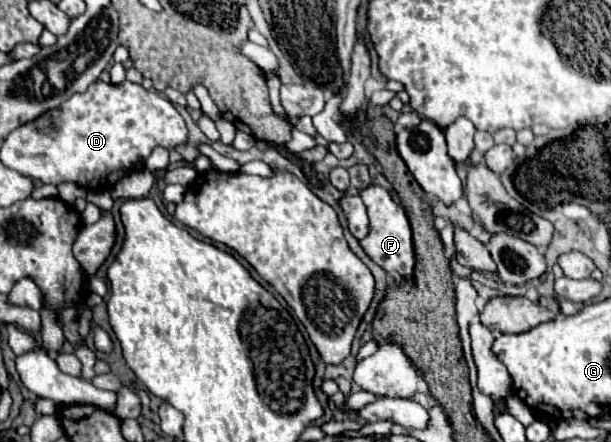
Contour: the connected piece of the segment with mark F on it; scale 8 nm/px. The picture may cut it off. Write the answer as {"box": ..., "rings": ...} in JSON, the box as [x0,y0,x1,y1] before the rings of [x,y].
{"box":[360,185,416,281],"rings":[[[368,185],[360,191],[360,197],[368,209],[368,219],[370,219],[370,231],[364,239],[360,239],[360,247],[364,253],[380,265],[388,275],[408,281],[414,275],[414,265],[416,265],[416,253],[414,253],[414,243],[412,243],[412,229],[410,221],[406,217],[406,211],[402,209],[400,203],[396,203],[390,195],[388,189],[380,185]]]}

